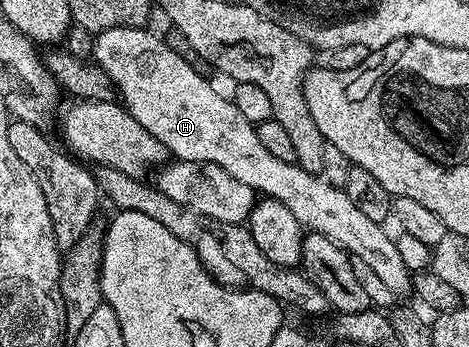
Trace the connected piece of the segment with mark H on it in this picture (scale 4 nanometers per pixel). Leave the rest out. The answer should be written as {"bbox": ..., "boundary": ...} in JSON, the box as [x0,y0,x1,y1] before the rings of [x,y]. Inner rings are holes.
{"bbox":[93,26,412,296],"boundary":[[[136,26],[108,28],[101,30],[94,39],[93,61],[111,78],[111,84],[120,95],[121,105],[125,106],[136,124],[156,136],[156,140],[160,140],[160,144],[164,144],[167,152],[177,161],[216,164],[224,168],[228,176],[236,176],[236,180],[248,184],[259,195],[280,200],[280,204],[284,204],[284,208],[288,208],[288,212],[292,212],[292,216],[296,216],[296,220],[307,231],[328,236],[332,244],[347,250],[351,258],[359,257],[364,260],[380,276],[380,280],[388,284],[388,288],[392,288],[395,296],[406,293],[409,295],[412,290],[412,273],[404,266],[403,257],[396,248],[391,232],[389,234],[386,231],[387,227],[358,211],[343,187],[328,184],[328,180],[324,180],[321,174],[308,172],[297,162],[276,160],[276,156],[272,156],[272,152],[268,152],[264,144],[260,144],[255,123],[244,120],[244,115],[236,109],[234,101],[227,95],[225,98],[220,91],[213,90],[204,75],[185,62],[176,51],[170,50],[168,43],[161,42],[148,31],[149,29]]]}

